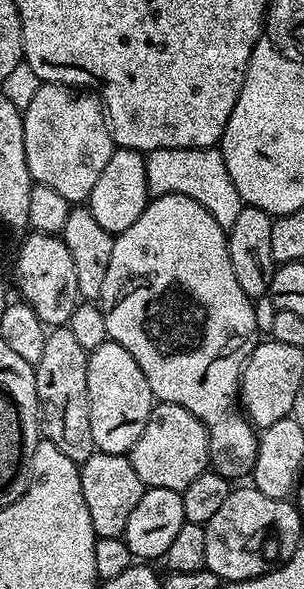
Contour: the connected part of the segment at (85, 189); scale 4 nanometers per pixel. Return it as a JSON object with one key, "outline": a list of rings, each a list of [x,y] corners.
{"outline":[[[58,84],[36,87],[35,95],[27,102],[27,110],[25,106],[22,111],[25,160],[29,164],[32,183],[53,188],[53,192],[65,196],[65,200],[72,204],[86,203],[93,192],[93,184],[97,184],[105,164],[109,164],[109,156],[117,149],[103,104],[94,93],[82,88]]]}

